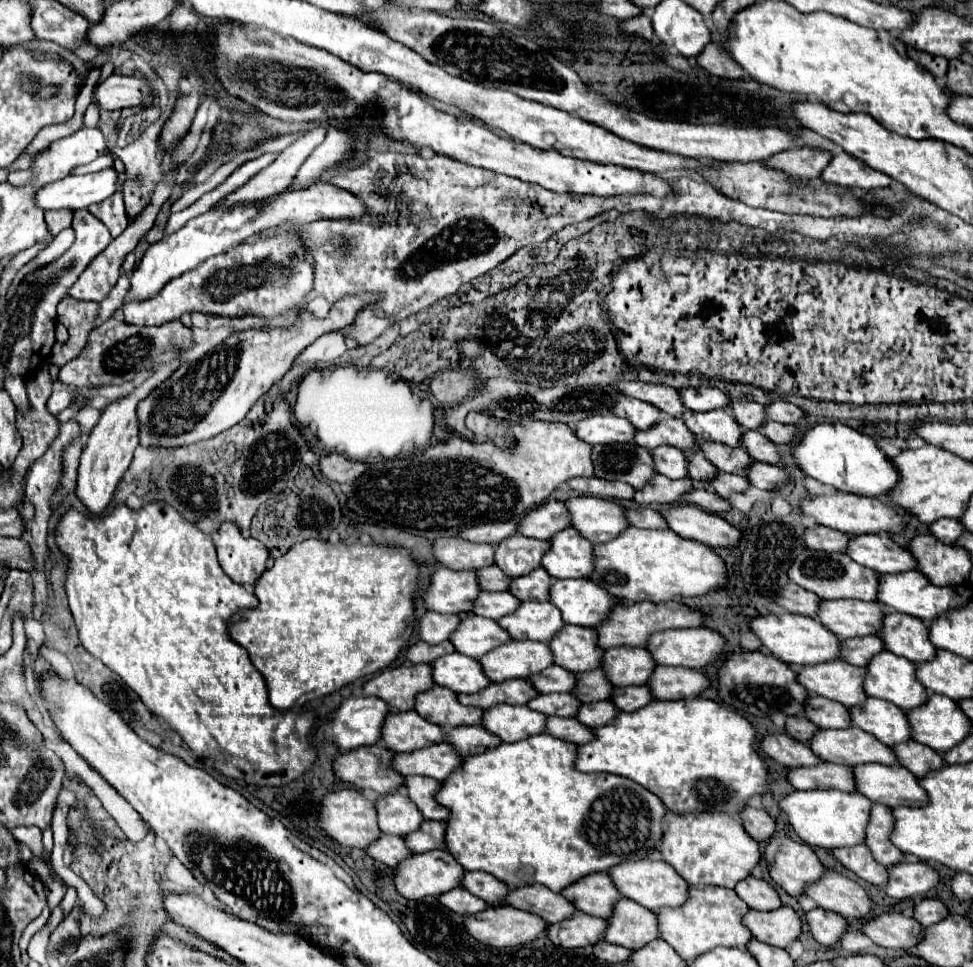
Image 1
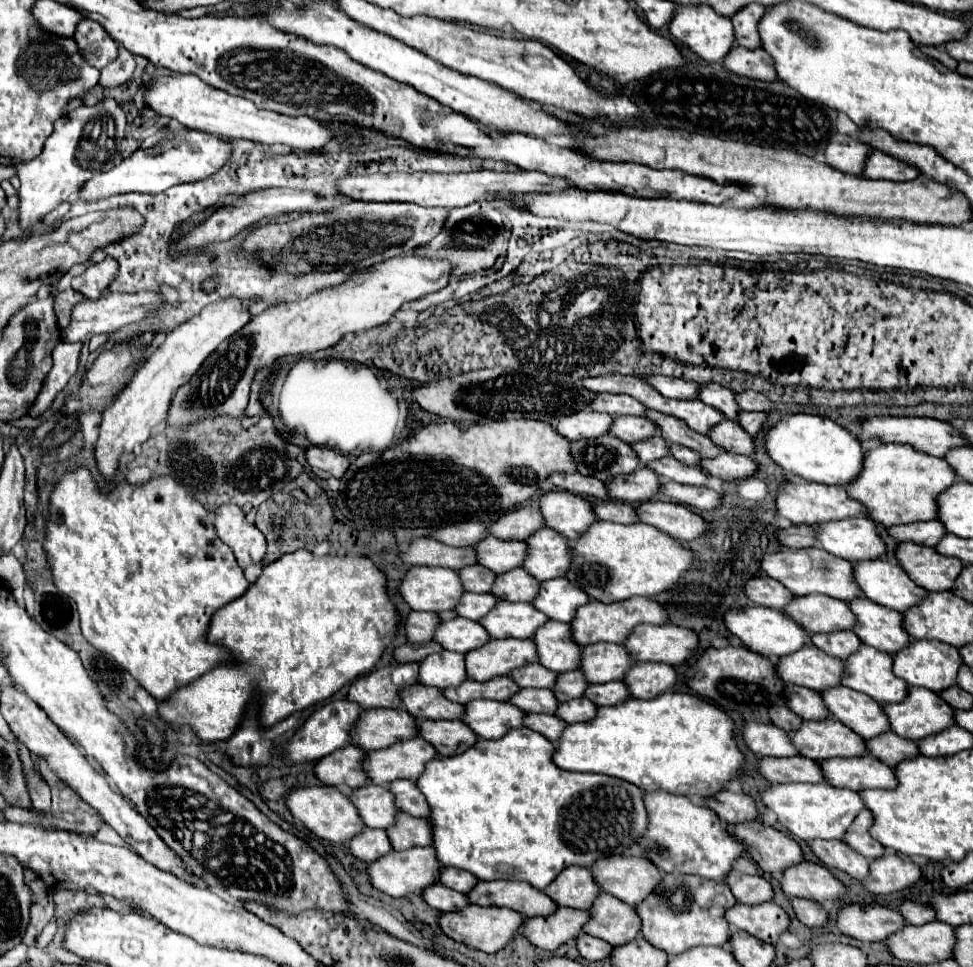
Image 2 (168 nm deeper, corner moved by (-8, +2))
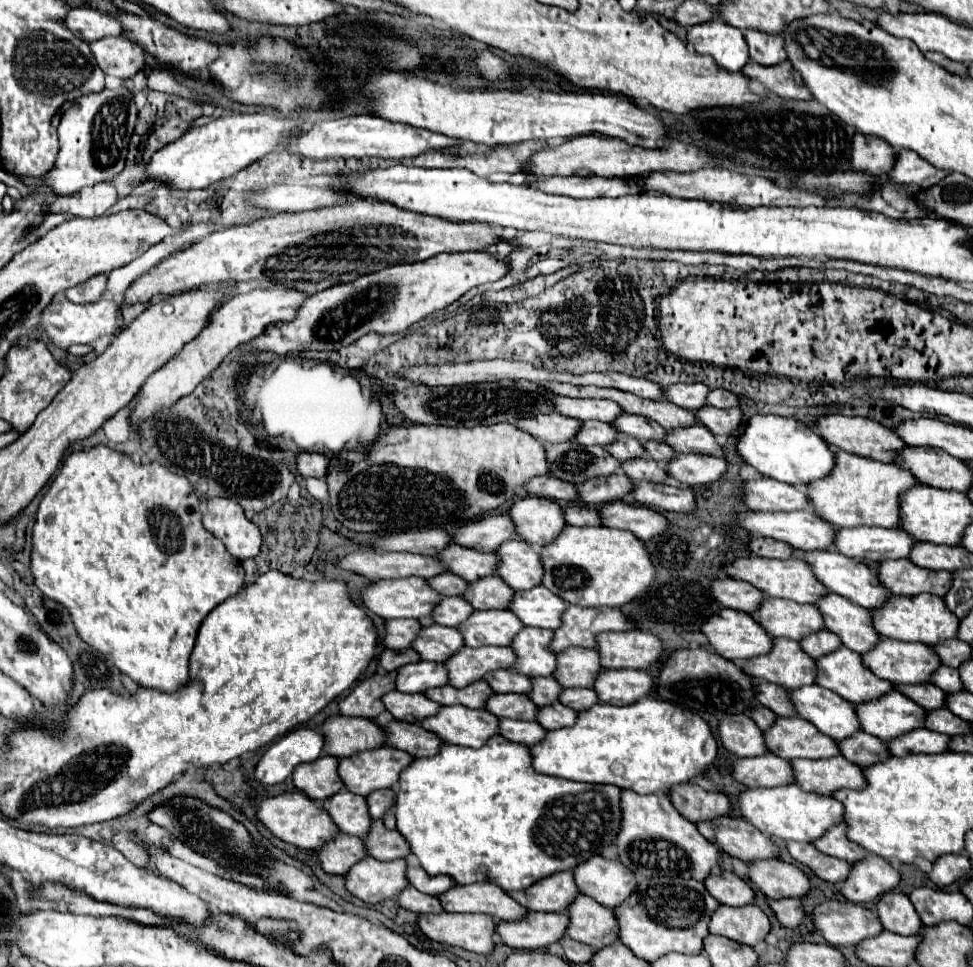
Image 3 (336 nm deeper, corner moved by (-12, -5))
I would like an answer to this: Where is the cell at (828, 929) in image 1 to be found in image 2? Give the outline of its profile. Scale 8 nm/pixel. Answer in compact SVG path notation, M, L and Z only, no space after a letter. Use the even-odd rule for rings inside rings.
M791 899L797 919L809 927L823 927L827 923L827 911L811 899Z

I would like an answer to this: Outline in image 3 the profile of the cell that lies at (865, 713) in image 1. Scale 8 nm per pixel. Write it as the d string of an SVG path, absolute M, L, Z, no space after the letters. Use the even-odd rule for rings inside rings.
M811 684L797 690L787 690L799 718L811 722L819 732L833 740L843 740L859 730L859 720L853 704L841 696Z

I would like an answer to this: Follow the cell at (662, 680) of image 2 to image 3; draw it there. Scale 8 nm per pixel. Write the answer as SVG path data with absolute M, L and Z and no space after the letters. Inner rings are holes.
M599 670L593 690L599 702L611 706L627 706L641 696L647 696L653 680L643 670Z

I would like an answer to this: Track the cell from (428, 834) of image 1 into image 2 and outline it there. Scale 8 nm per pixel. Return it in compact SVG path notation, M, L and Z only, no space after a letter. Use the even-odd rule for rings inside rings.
M407 813L397 817L397 823L387 829L391 845L395 851L411 847L429 847L433 841L433 825L427 819L417 819Z

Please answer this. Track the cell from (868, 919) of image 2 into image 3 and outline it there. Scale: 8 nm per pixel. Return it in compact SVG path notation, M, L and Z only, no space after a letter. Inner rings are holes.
M823 902L815 906L811 920L815 930L835 948L849 948L883 932L879 918L853 902Z

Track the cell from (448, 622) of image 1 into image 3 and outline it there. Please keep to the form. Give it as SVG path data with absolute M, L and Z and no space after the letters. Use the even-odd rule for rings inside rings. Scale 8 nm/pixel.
M387 620L383 646L389 650L405 650L419 634L421 624L417 620Z

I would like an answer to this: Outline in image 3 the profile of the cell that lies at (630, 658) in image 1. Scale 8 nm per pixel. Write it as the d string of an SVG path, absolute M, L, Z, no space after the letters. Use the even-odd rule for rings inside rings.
M569 648L557 654L553 678L565 688L593 688L595 676L601 670L599 654L591 648Z

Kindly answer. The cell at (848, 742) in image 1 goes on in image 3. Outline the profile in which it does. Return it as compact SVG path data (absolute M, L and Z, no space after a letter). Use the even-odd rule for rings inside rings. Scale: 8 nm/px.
M777 716L773 726L763 732L767 750L779 758L831 758L839 754L837 742L813 728L799 716Z

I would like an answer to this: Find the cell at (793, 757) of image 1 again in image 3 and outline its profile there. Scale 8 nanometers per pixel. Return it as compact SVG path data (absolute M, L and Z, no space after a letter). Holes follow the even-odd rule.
M747 714L723 716L717 730L721 746L735 756L761 756L767 752L763 732L753 726L753 720Z

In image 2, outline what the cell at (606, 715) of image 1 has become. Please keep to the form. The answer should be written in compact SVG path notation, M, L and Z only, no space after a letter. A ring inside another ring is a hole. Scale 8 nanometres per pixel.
M571 699L567 703L561 703L557 709L557 717L561 717L567 723L581 723L591 721L597 715L597 705L589 703L589 699Z

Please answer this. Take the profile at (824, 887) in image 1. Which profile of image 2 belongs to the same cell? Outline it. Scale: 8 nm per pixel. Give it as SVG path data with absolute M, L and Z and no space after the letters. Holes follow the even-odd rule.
M799 863L783 873L781 889L789 897L803 897L817 903L839 901L849 889L843 881L831 875L825 865Z

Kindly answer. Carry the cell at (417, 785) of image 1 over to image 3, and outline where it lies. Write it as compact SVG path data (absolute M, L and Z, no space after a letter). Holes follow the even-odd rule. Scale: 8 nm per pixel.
M373 790L365 796L371 818L383 818L385 810L393 808L393 790Z

